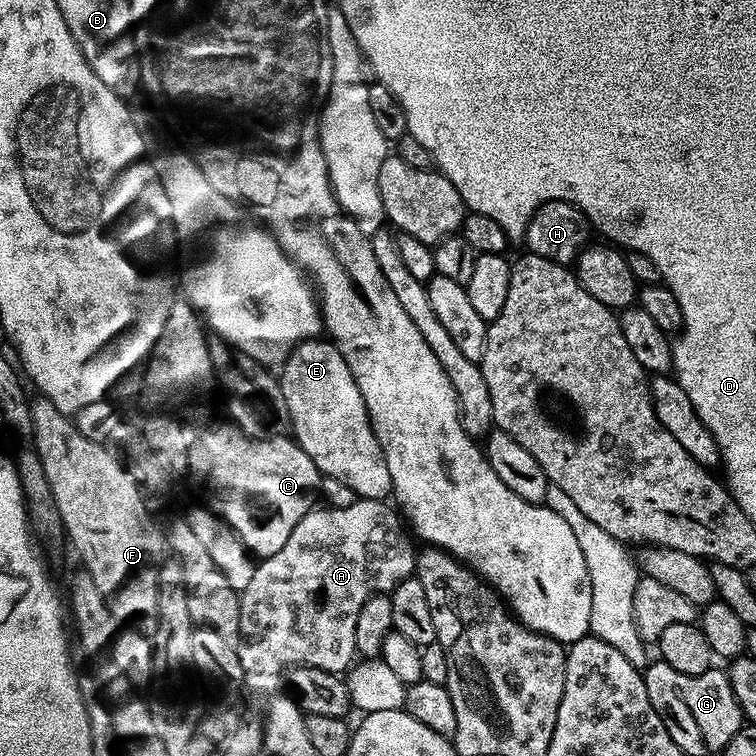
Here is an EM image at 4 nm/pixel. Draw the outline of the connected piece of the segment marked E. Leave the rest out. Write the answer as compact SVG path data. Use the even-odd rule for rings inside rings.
M313 338L303 340L292 349L292 353L282 365L282 371L279 373L280 389L284 395L283 407L288 408L288 416L292 419L291 435L296 443L302 446L302 450L306 450L306 454L310 454L310 458L314 462L314 466L320 472L321 477L329 476L330 478L338 478L342 482L346 482L346 486L350 486L350 490L354 490L354 494L361 500L383 500L387 501L392 496L392 483L390 482L390 470L386 470L386 458L380 449L378 438L374 434L372 424L368 421L368 411L366 410L366 402L362 398L362 394L358 390L358 382L354 382L354 374L350 374L350 366L346 366L346 358L342 358L342 354L336 349L335 344L324 338Z

